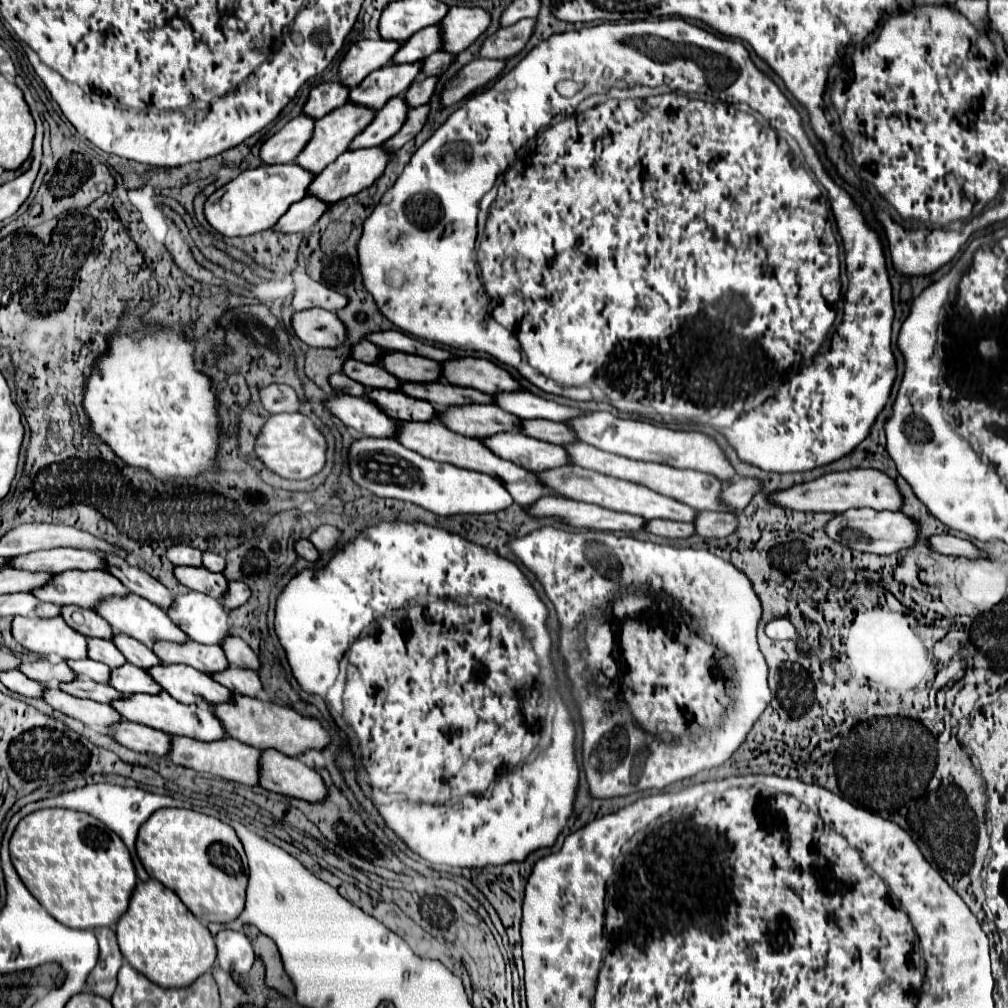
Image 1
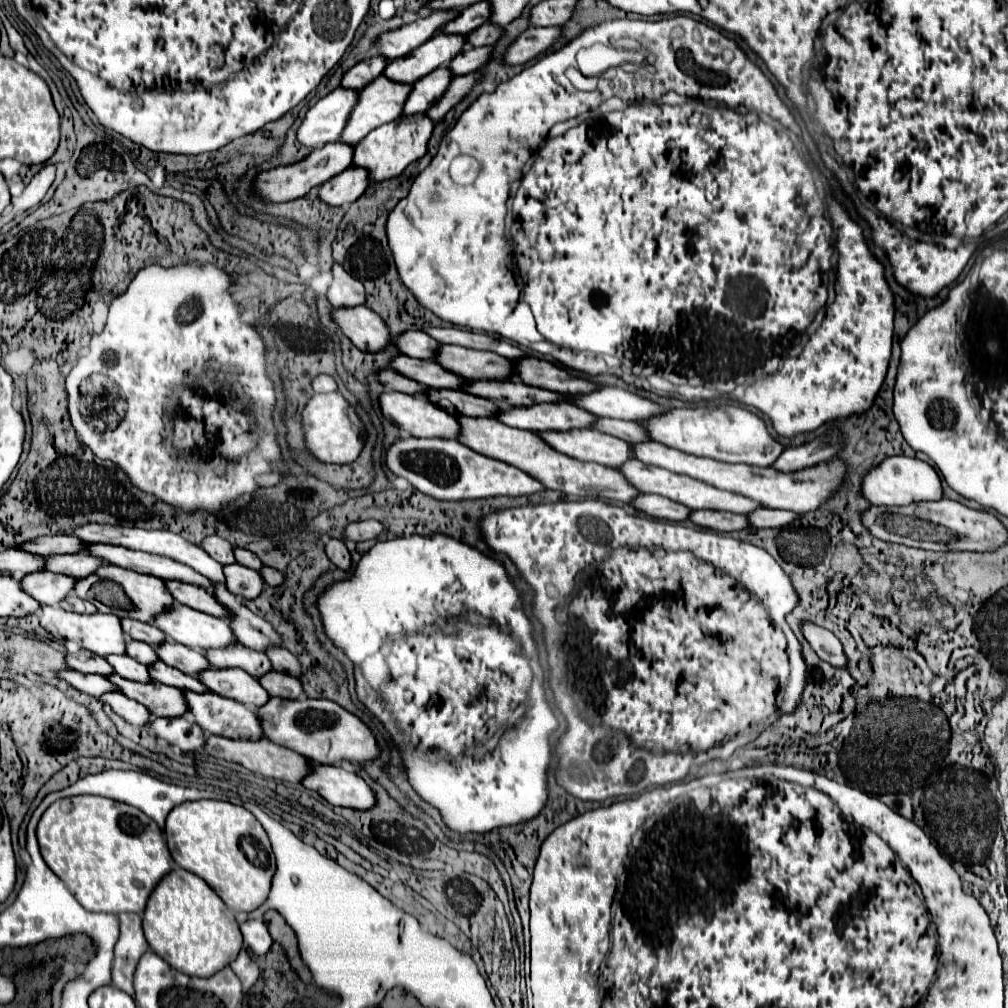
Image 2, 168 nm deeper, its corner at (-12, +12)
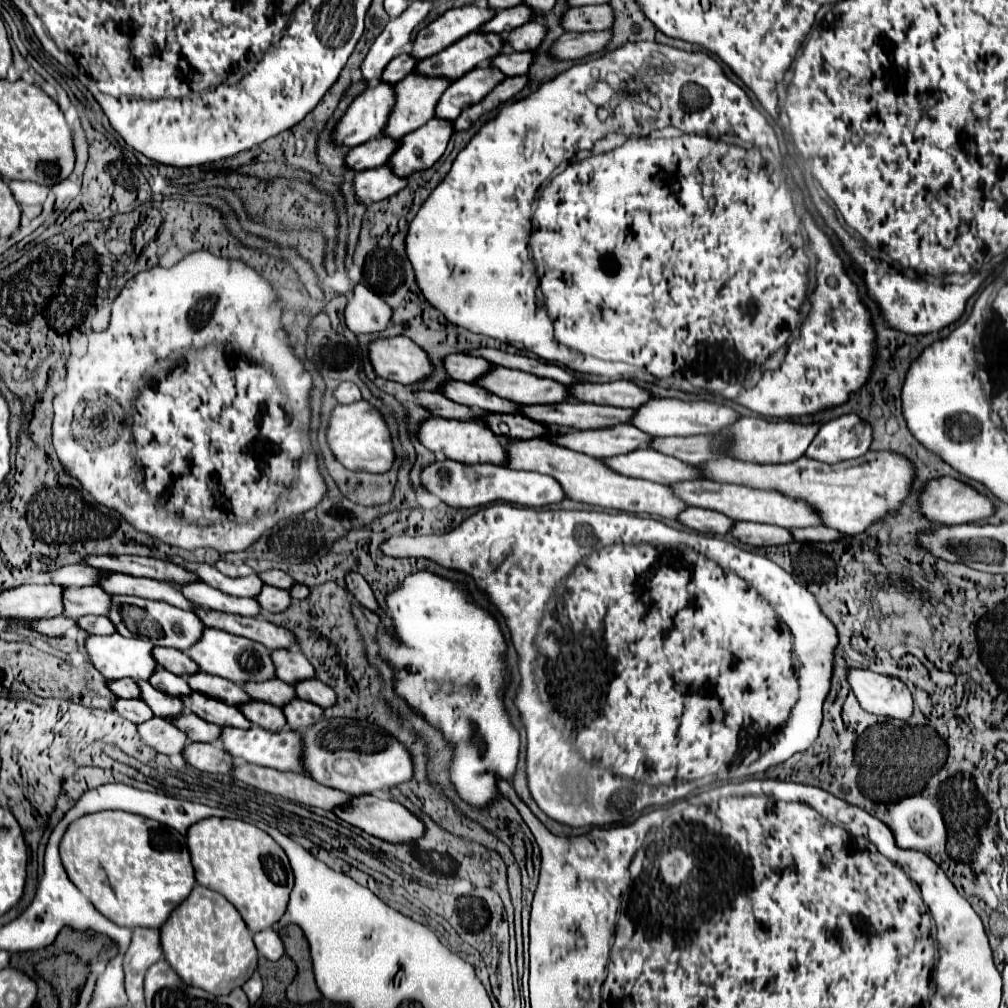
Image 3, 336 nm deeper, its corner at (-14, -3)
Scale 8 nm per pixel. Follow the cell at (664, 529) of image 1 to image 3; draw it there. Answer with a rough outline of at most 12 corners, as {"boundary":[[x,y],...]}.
{"boundary":[[735,523],[735,537],[749,545],[785,545],[789,529],[763,523]]}

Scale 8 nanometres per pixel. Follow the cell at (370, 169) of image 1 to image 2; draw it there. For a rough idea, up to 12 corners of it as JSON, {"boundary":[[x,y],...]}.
{"boundary":[[401,116],[355,144],[371,182],[399,176],[425,154],[433,122]]}

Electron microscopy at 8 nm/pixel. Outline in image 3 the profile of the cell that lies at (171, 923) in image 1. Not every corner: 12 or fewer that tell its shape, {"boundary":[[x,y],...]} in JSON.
{"boundary":[[197,885],[161,927],[187,985],[229,995],[259,959],[239,911]]}

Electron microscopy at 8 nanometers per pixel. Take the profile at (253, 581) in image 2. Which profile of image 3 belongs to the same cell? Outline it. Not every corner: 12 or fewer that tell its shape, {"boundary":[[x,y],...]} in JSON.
{"boundary":[[265,585],[257,601],[265,611],[281,613],[291,593]]}

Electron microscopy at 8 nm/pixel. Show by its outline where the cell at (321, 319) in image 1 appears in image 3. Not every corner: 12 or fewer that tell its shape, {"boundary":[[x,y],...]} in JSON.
{"boundary":[[407,337],[369,347],[375,373],[413,385],[433,373],[429,355]]}

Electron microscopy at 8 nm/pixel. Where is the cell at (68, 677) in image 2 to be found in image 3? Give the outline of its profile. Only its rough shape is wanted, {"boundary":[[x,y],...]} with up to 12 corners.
{"boundary":[[117,699],[115,711],[133,723],[153,717],[139,699]]}

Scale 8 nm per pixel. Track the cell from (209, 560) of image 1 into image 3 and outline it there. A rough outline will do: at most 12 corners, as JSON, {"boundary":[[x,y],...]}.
{"boundary":[[265,571],[259,577],[267,585],[291,589],[295,579],[283,571]]}

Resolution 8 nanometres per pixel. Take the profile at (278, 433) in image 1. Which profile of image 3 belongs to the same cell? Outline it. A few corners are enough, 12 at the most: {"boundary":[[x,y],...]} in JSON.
{"boundary":[[369,401],[337,405],[327,439],[351,471],[387,473],[395,447]]}

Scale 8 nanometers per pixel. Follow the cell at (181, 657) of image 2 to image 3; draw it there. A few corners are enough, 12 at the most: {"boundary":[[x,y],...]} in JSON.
{"boundary":[[207,673],[187,677],[193,691],[227,705],[249,703],[243,687]]}

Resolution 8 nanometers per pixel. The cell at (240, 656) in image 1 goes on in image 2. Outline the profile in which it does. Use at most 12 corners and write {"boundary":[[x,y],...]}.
{"boundary":[[283,646],[267,648],[273,670],[299,676],[297,658]]}

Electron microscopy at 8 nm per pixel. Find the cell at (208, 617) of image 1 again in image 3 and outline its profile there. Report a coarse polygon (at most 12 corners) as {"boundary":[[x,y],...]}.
{"boundary":[[299,649],[273,651],[277,677],[295,685],[315,679],[315,667]]}

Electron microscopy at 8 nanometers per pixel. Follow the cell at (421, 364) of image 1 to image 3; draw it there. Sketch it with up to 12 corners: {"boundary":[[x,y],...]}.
{"boundary":[[495,367],[477,385],[521,405],[573,399],[563,383]]}

